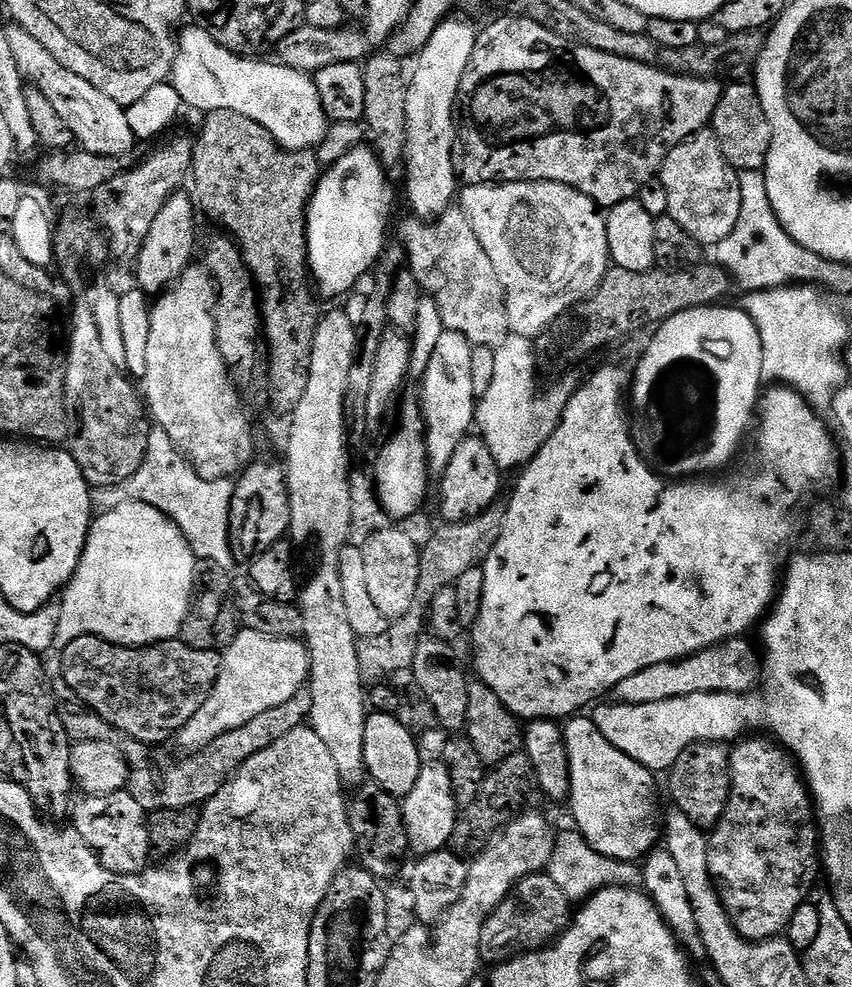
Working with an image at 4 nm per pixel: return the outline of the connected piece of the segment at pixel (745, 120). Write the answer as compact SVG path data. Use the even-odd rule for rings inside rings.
M732 82L725 87L712 115L710 131L718 138L718 146L722 146L726 162L730 162L730 166L734 166L737 172L763 169L770 150L772 131L770 118L766 118L766 110L762 110L762 102L756 93L755 83Z

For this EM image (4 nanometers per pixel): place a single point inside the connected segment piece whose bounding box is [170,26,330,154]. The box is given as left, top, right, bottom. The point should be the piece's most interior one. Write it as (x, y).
(284, 101)

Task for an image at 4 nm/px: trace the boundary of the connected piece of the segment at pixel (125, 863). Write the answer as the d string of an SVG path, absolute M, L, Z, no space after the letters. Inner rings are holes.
M127 790L105 796L84 794L79 798L81 800L77 804L75 801L70 812L71 823L78 834L82 834L86 846L96 852L106 870L114 874L134 874L149 867L148 852L153 851L153 846L148 833L148 818L144 808L134 802Z

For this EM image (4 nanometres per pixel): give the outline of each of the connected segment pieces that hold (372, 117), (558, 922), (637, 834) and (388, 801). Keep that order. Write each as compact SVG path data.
M380 50L363 61L364 81L366 82L366 106L363 123L370 137L370 147L380 159L385 169L392 170L404 159L404 147L407 140L406 126L406 68L399 59Z
M547 871L535 872L517 882L504 901L486 918L480 939L480 958L485 965L495 966L512 960L523 952L535 952L561 936L572 923L573 901L555 884Z
M577 714L563 725L564 741L566 742L566 750L570 758L570 782L572 783L572 794L570 797L570 805L572 804L572 816L576 819L575 827L586 838L586 842L590 846L594 846L594 850L598 850L598 854L606 854L606 858L614 858L615 860L623 860L625 862L636 862L644 858L657 847L658 841L662 836L662 812L660 816L660 808L656 805L656 780L657 777L648 768L643 768L638 762L634 762L634 758L630 758L627 751L623 748L615 748L610 742L606 742L606 738L598 730L598 726L592 721L591 715Z
M364 782L359 785L356 800L348 800L348 821L356 843L354 852L359 867L381 882L392 880L400 872L404 855L409 855L408 835L404 825L404 809L397 797L386 794L377 784Z

